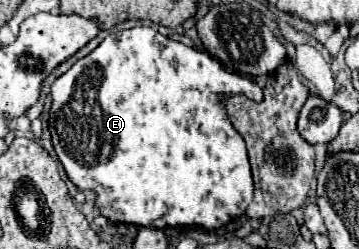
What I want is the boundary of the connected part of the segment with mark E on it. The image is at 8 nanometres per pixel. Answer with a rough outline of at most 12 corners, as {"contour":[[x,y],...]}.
{"contour":[[147,25],[51,85],[67,177],[111,223],[219,229],[253,177],[223,97]]}

